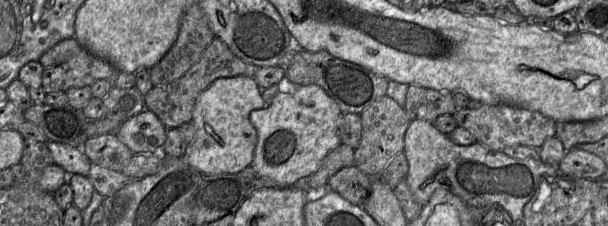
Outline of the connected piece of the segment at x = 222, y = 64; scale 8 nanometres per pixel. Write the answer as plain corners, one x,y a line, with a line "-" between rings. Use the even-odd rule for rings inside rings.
215,37
203,51
199,61
195,63
180,78
159,86
154,86
143,96
145,109
151,110
164,124
167,129
178,128
182,124
190,122
196,100
201,92
210,84
221,77
248,76
254,77
257,67
243,61
236,56
221,39

